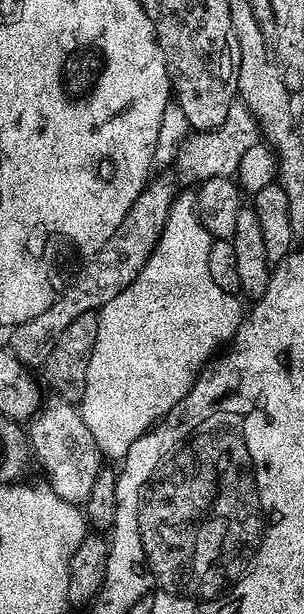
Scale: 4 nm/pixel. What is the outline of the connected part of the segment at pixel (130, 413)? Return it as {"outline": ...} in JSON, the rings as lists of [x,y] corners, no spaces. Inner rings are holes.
{"outline":[[[177,195],[166,218],[164,232],[138,278],[134,278],[134,282],[130,282],[118,298],[110,298],[110,302],[99,309],[98,338],[90,354],[90,366],[86,366],[84,400],[92,404],[112,404],[113,414],[120,416],[121,453],[128,452],[142,434],[159,424],[166,413],[186,398],[209,361],[236,335],[246,315],[245,309],[240,309],[237,297],[222,290],[222,286],[218,286],[210,275],[213,239],[196,213],[195,195]]]}

